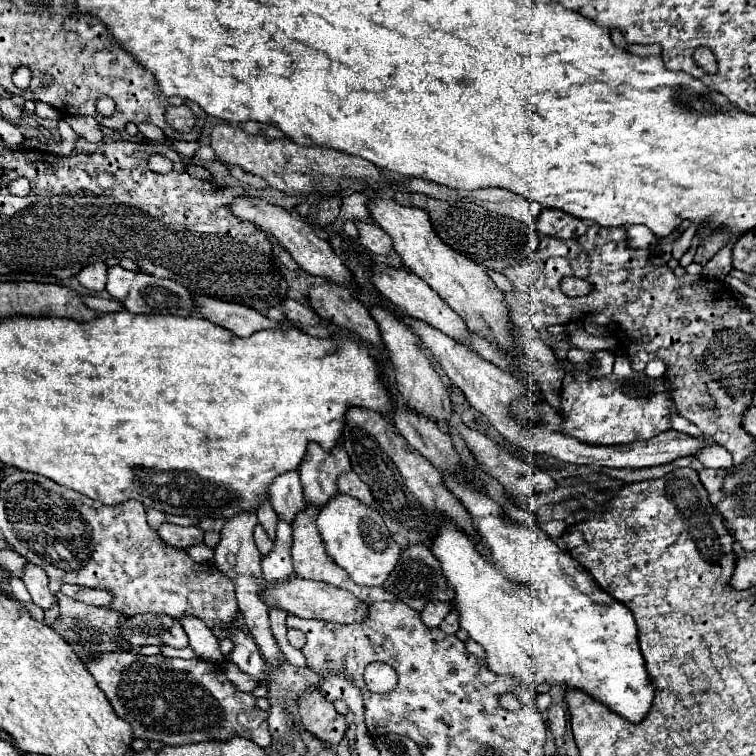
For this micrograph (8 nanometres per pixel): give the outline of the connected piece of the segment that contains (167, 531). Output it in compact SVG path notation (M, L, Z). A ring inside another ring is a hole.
M164 522L158 530L160 538L170 544L170 546L176 546L176 548L190 548L190 546L196 546L202 542L204 538L204 532L198 530L196 526L176 526L176 524L170 524L170 522Z

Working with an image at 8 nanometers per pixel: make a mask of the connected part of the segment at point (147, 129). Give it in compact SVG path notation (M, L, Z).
M146 122L138 124L138 130L140 130L140 132L142 132L142 136L144 136L144 138L148 138L148 140L162 140L162 138L164 138L164 132L162 132L160 128L150 126L150 124L146 124Z

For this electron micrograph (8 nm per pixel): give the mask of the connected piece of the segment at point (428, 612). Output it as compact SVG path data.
M436 600L436 602L428 602L428 604L424 606L424 610L420 612L420 614L422 614L422 622L424 622L426 626L430 626L430 628L436 628L450 610L452 610L452 608L450 608L448 602L438 602L438 600Z

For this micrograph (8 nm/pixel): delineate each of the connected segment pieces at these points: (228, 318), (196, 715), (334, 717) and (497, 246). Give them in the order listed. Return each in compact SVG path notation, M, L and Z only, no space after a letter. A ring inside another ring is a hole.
M196 296L196 298L198 298L198 312L206 320L218 326L224 326L236 336L252 336L258 330L282 328L282 322L270 320L262 316L258 310L252 310L248 306L224 302L218 298L208 298L208 296Z
M120 650L102 654L98 660L88 664L90 674L96 678L102 692L108 696L114 712L126 720L132 728L136 740L158 740L168 746L192 744L192 742L226 742L232 736L242 736L258 744L260 748L270 748L270 730L268 730L268 712L256 708L254 696L236 690L236 686L226 680L222 668L212 662L192 658L166 658L166 656L142 656L136 650Z
M316 686L304 690L298 698L298 716L304 730L326 742L326 746L336 746L344 736L344 716L334 710L334 704Z
M396 192L394 200L402 206L418 206L428 210L438 236L446 244L450 244L450 248L458 250L460 254L472 258L478 264L484 264L486 268L494 268L502 272L506 266L526 260L540 244L540 234L532 226L526 226L524 222L516 222L512 218L504 218L472 202L460 200L450 204L444 200L430 198L426 194L412 194L412 192Z

